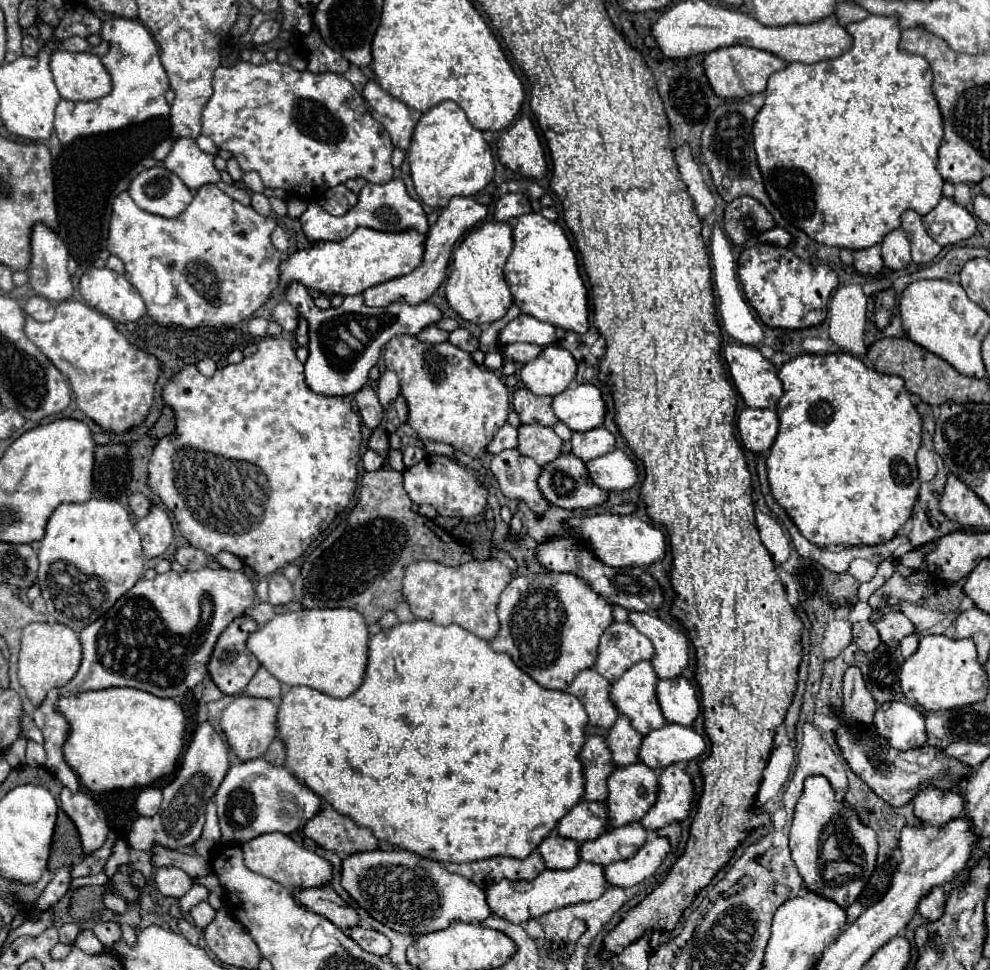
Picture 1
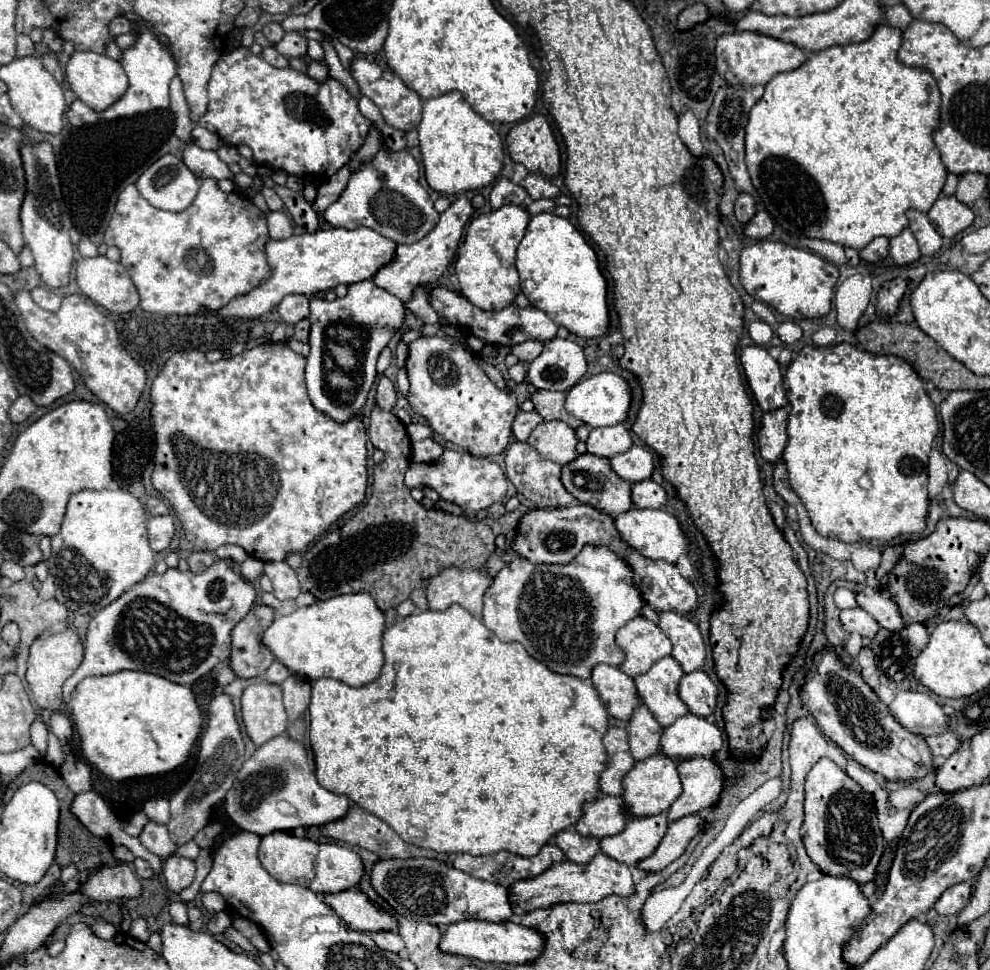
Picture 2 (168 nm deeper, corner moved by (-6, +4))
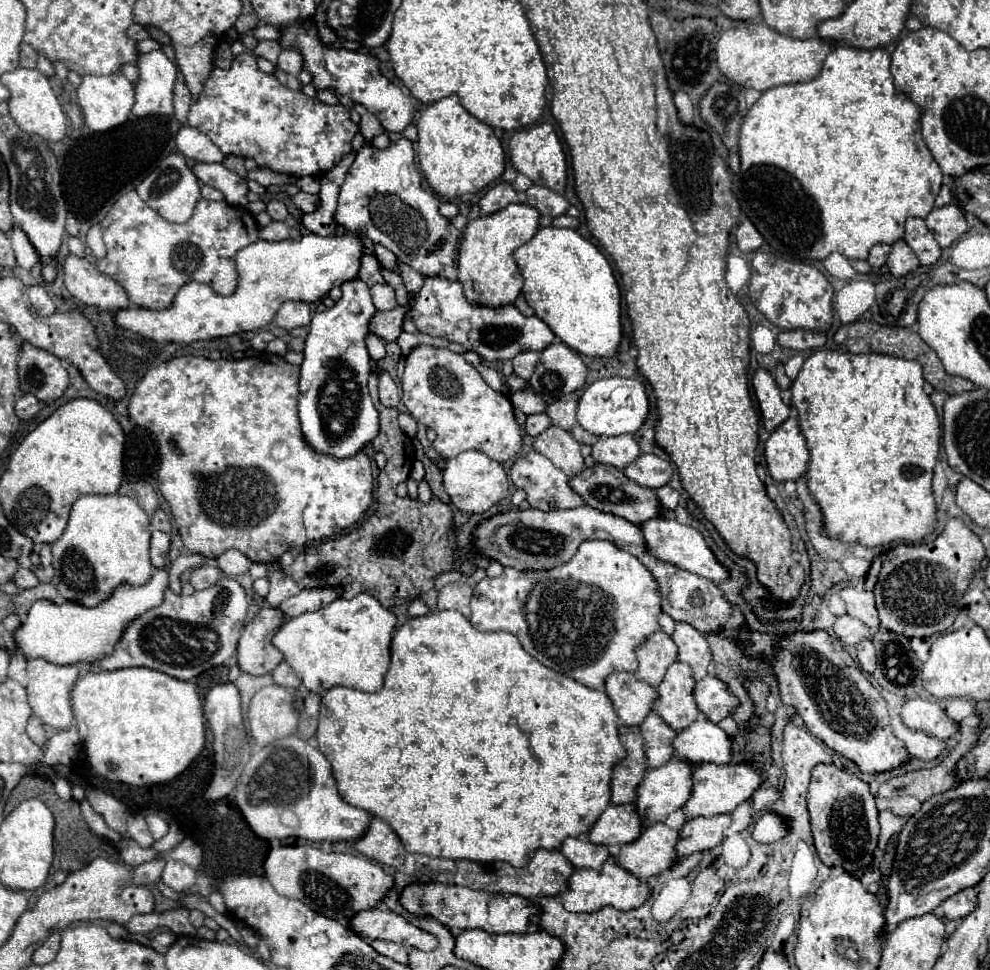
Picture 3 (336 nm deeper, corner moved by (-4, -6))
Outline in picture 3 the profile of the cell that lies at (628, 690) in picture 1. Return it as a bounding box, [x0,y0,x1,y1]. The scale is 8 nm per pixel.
[651,662,699,732]

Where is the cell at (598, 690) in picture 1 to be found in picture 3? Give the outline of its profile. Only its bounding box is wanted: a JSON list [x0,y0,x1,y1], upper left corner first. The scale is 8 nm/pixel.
[605,672,657,726]

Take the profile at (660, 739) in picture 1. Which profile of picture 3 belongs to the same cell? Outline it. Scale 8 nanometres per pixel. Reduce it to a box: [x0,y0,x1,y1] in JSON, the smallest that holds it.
[673,714,731,764]

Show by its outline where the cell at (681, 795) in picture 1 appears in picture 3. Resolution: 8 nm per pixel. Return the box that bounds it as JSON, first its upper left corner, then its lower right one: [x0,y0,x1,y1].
[683,764,761,820]

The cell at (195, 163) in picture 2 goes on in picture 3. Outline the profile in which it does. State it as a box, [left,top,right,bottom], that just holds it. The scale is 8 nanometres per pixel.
[193,162,247,208]

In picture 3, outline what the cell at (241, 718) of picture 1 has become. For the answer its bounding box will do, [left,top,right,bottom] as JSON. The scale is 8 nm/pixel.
[249,686,299,746]

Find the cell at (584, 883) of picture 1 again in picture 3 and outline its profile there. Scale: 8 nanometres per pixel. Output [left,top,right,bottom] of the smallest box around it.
[561,860,651,912]

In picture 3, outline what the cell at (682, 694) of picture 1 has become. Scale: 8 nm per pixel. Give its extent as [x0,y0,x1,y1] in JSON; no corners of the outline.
[693,676,737,724]

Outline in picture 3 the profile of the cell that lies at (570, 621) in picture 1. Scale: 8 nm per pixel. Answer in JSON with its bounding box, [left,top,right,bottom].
[469,540,661,690]

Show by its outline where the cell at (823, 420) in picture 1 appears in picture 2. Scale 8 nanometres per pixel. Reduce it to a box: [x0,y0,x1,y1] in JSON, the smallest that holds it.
[785,344,939,546]

